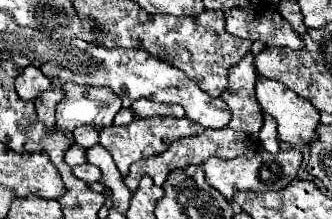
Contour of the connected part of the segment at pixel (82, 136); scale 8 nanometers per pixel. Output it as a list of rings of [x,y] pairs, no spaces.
[[[78,127],[78,129],[74,131],[76,143],[82,145],[84,149],[86,149],[86,147],[94,147],[94,145],[98,143],[98,135],[100,135],[100,131],[98,131],[96,127]]]

